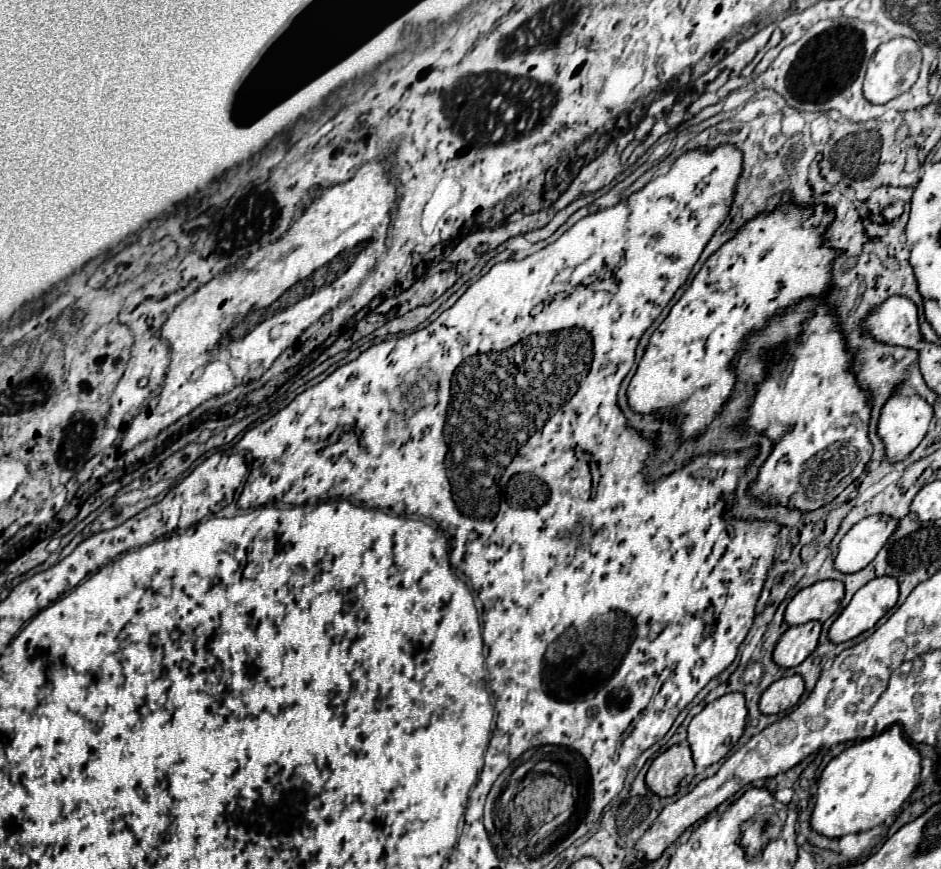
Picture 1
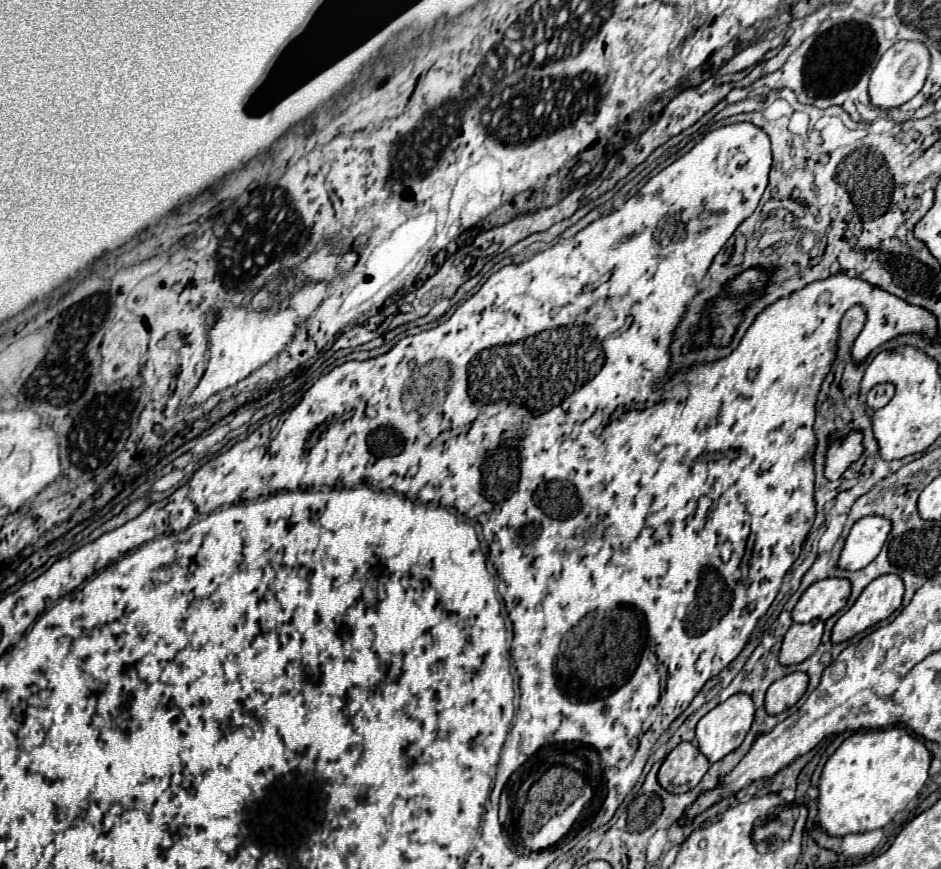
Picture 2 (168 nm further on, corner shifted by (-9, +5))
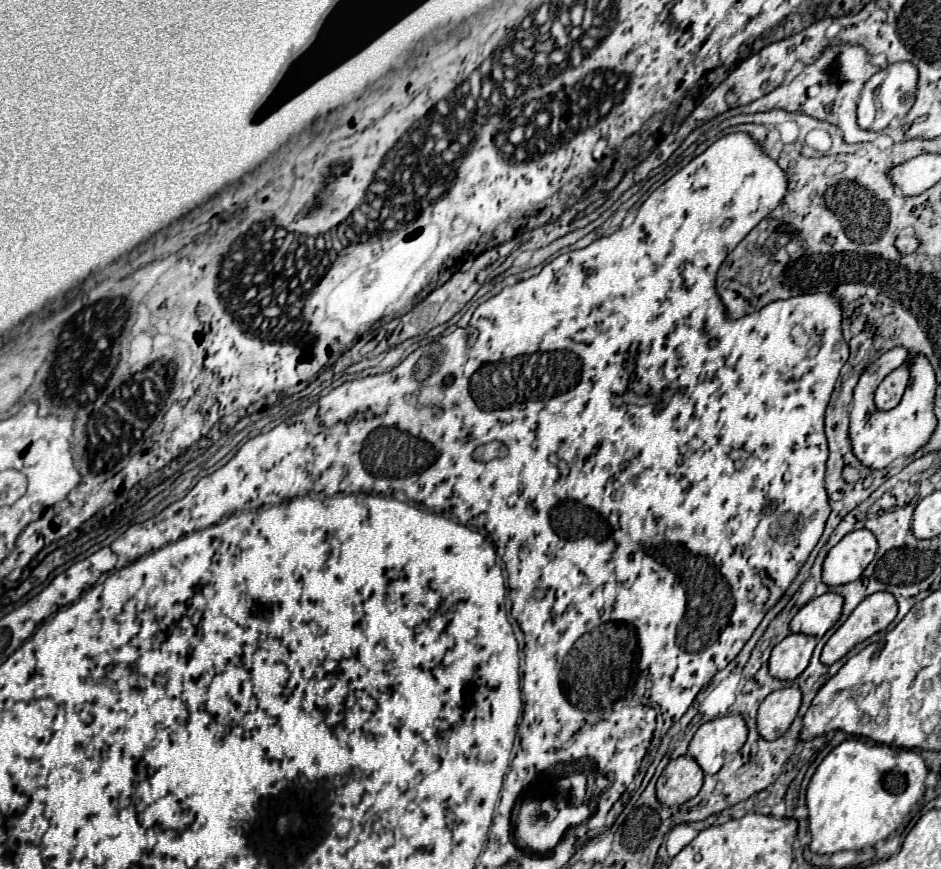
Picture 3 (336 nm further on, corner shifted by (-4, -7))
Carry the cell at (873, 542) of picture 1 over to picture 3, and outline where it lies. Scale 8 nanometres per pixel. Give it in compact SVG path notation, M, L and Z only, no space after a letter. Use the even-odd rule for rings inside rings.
M867 528L849 532L823 562L823 582L829 586L855 582L877 554L877 538Z

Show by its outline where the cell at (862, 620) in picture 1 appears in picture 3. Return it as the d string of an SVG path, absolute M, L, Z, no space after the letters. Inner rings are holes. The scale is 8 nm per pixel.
M875 592L867 596L845 620L845 624L823 646L821 662L831 666L843 658L855 644L885 630L897 616L897 602L891 592Z

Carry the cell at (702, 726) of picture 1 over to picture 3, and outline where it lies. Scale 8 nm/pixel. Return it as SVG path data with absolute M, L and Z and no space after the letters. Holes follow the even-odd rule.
M729 714L701 724L689 744L689 754L697 760L705 774L715 774L727 758L741 750L745 740L747 724L743 716Z

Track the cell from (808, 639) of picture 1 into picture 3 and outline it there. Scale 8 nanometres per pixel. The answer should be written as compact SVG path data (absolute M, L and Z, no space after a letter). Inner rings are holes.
M789 634L779 642L769 658L769 672L779 680L795 680L809 664L817 640L807 634Z

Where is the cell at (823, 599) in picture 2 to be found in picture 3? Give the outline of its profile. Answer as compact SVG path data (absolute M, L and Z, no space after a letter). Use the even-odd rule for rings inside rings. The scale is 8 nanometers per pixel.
M827 592L823 596L807 602L791 620L791 632L811 634L821 638L829 628L833 628L841 616L843 596Z

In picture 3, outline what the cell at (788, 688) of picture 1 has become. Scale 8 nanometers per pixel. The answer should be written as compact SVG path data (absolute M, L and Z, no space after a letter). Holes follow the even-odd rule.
M797 686L771 692L759 706L757 730L765 740L779 738L795 720L801 704L801 690Z

